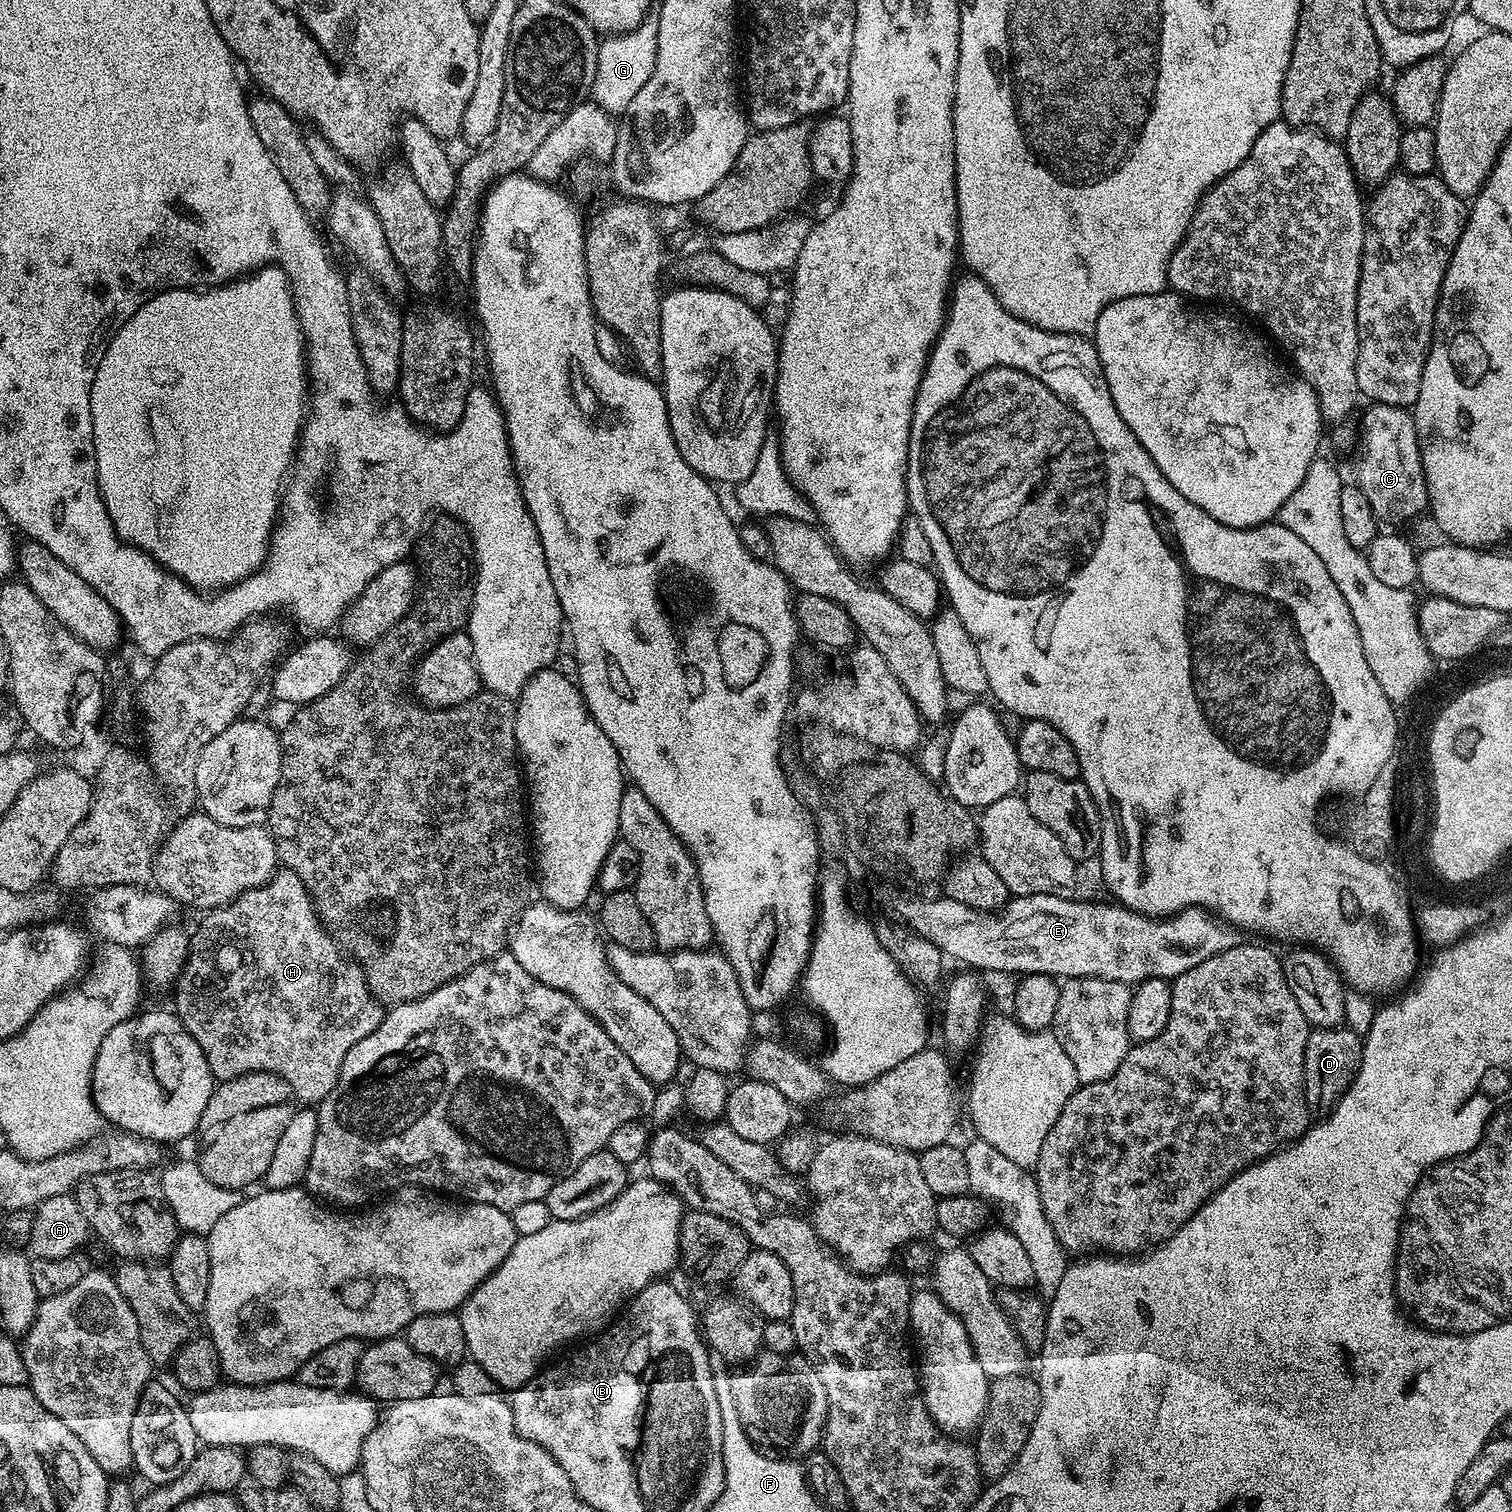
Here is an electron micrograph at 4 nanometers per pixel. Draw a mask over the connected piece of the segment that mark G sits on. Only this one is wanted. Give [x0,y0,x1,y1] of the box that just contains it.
[590,20,657,116]

